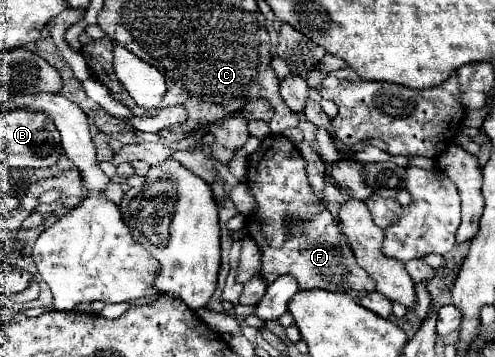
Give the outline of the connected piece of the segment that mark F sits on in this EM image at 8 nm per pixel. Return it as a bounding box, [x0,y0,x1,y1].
[245,135,375,291]

